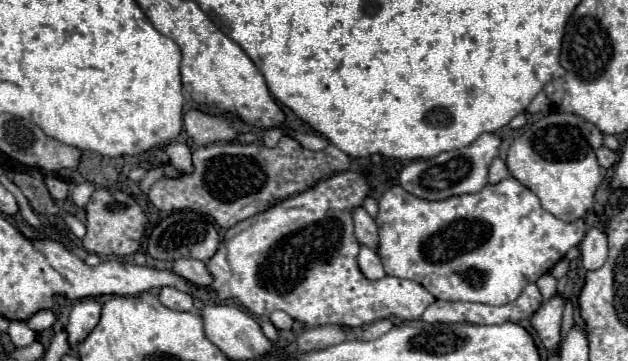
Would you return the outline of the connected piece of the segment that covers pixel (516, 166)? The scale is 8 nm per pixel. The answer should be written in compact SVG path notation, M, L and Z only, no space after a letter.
M550 113L542 117L540 121L532 123L522 137L508 149L508 171L514 179L518 179L524 187L528 187L532 193L538 195L542 207L550 211L554 217L562 221L576 221L586 215L586 211L594 205L594 193L596 187L602 183L600 165L596 161L596 149L602 145L602 133L588 123L586 119L570 113Z

